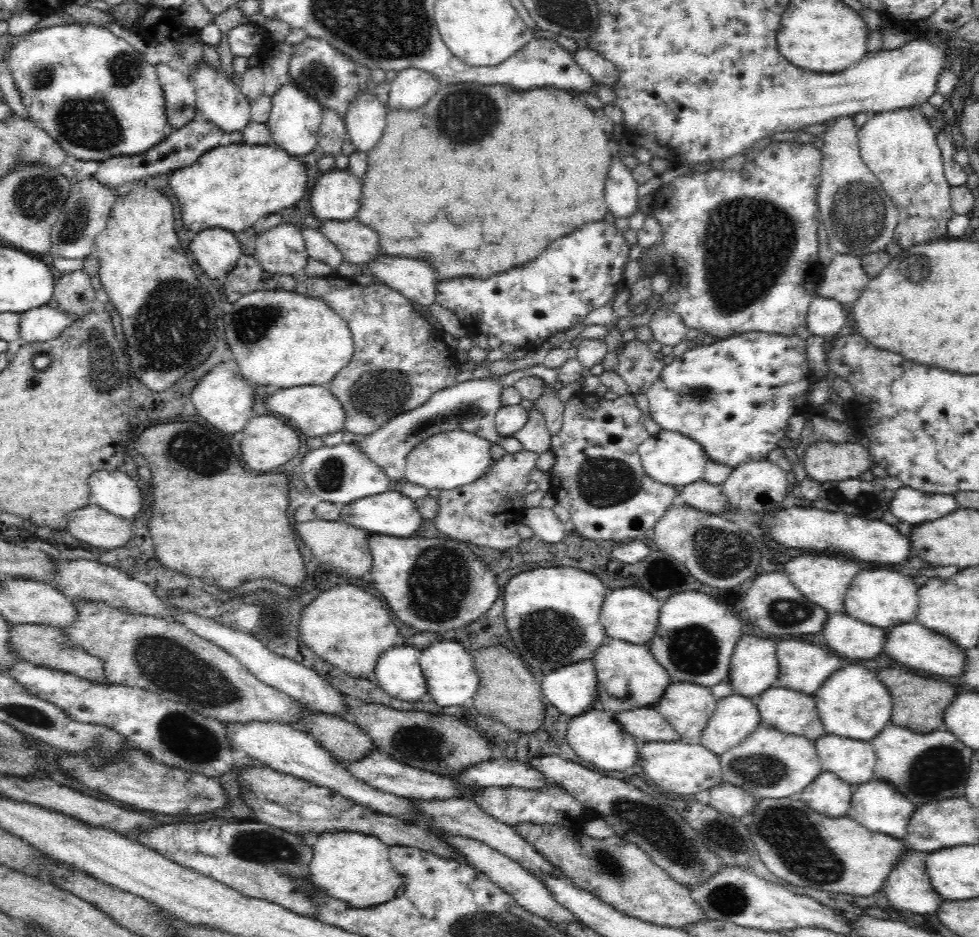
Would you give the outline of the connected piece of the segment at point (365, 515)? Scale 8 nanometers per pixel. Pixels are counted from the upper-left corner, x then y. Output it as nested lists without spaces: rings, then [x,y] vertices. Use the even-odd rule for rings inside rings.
[[[393,489],[383,494],[350,502],[341,509],[338,520],[371,534],[374,532],[374,534],[386,534],[386,536],[396,536],[396,538],[408,538],[418,530],[418,526],[426,526],[426,521],[420,517],[414,501]]]

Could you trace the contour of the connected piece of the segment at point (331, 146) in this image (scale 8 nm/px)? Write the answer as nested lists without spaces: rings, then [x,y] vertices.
[[[326,109],[322,113],[322,124],[318,132],[318,148],[324,155],[341,154],[347,134],[345,122],[334,110]]]

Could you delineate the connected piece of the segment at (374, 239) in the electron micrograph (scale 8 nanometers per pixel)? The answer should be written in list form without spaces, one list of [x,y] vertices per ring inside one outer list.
[[[355,218],[322,222],[318,230],[342,253],[350,264],[367,264],[378,256],[378,234]]]

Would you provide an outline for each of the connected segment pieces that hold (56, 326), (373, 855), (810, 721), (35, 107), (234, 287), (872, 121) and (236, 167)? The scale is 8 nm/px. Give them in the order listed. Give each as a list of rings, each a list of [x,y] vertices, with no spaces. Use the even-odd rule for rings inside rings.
[[[52,303],[44,304],[20,314],[22,343],[46,342],[58,338],[74,321],[76,314],[66,314]]]
[[[346,830],[323,831],[322,834],[318,834],[316,844],[311,846],[312,860],[308,864],[308,880],[319,884],[330,896],[347,902],[352,908],[384,904],[398,896],[397,890],[403,886],[401,875],[390,860],[389,848],[390,846],[374,835]]]
[[[772,685],[754,698],[762,725],[816,740],[826,734],[812,696]]]
[[[67,24],[63,26],[50,26],[49,28],[41,28],[38,31],[32,30],[28,36],[22,38],[12,51],[10,52],[10,60],[7,63],[18,92],[20,92],[21,100],[28,110],[29,118],[31,118],[42,130],[45,130],[51,137],[66,151],[70,157],[78,160],[97,160],[105,161],[112,157],[118,157],[126,154],[140,154],[158,145],[166,138],[165,127],[166,113],[164,113],[164,97],[162,87],[157,80],[157,71],[155,66],[146,61],[144,53],[140,53],[134,49],[128,42],[122,38],[114,36],[108,30],[92,25],[78,26],[78,24]]]
[[[242,254],[232,272],[224,278],[223,286],[228,302],[260,290],[292,291],[296,289],[296,276],[266,272],[254,256]]]
[[[908,108],[875,114],[857,131],[861,159],[878,177],[886,194],[897,208],[898,224],[895,228],[894,241],[898,242],[902,249],[949,238],[946,224],[955,214],[951,207],[951,186],[946,180],[936,135],[930,123],[931,120],[919,109]]]
[[[232,143],[206,152],[190,166],[171,171],[168,176],[168,187],[176,197],[181,210],[182,225],[188,231],[197,233],[218,227],[236,234],[253,227],[261,216],[293,207],[304,196],[306,190],[306,166],[302,159],[290,156],[277,147]]]

